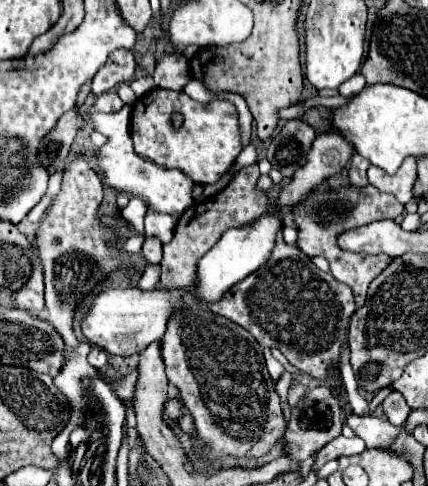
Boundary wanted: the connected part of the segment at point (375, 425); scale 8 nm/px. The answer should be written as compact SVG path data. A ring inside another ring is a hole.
M355 413L351 417L347 417L347 423L353 429L353 433L367 443L369 449L391 451L395 437L403 431L403 427L395 427L387 419L357 417Z

